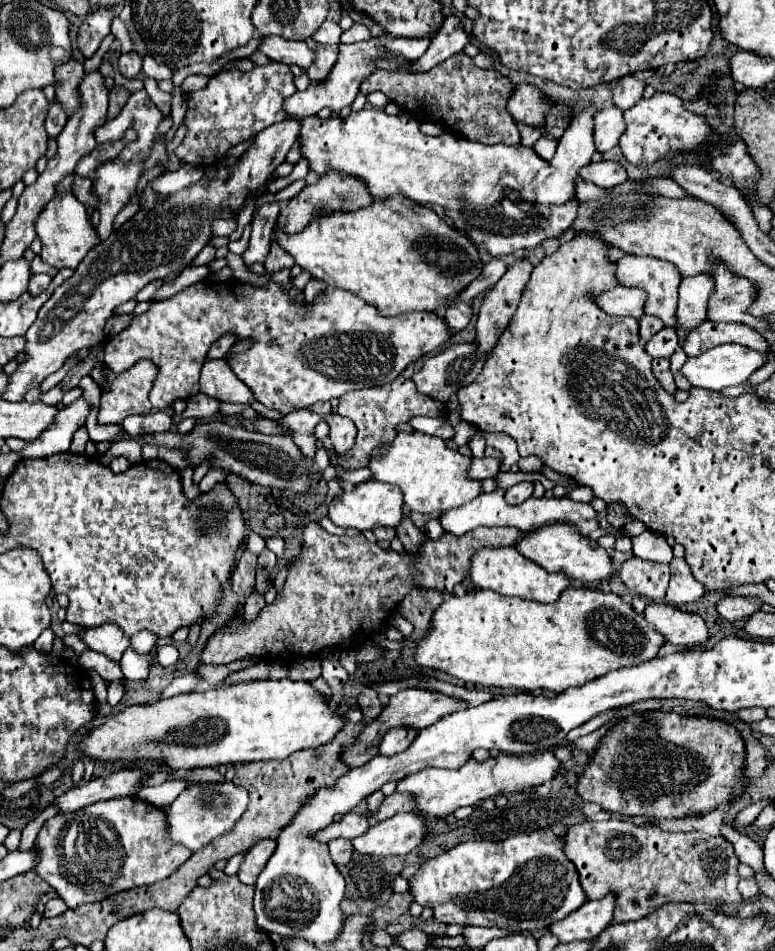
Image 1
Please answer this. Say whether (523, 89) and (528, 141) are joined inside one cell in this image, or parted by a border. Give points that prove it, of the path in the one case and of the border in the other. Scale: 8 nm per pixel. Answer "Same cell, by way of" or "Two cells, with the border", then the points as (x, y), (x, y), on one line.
Two cells, with the border (517, 121), (520, 121), (528, 126), (532, 126), (534, 128), (542, 130)

